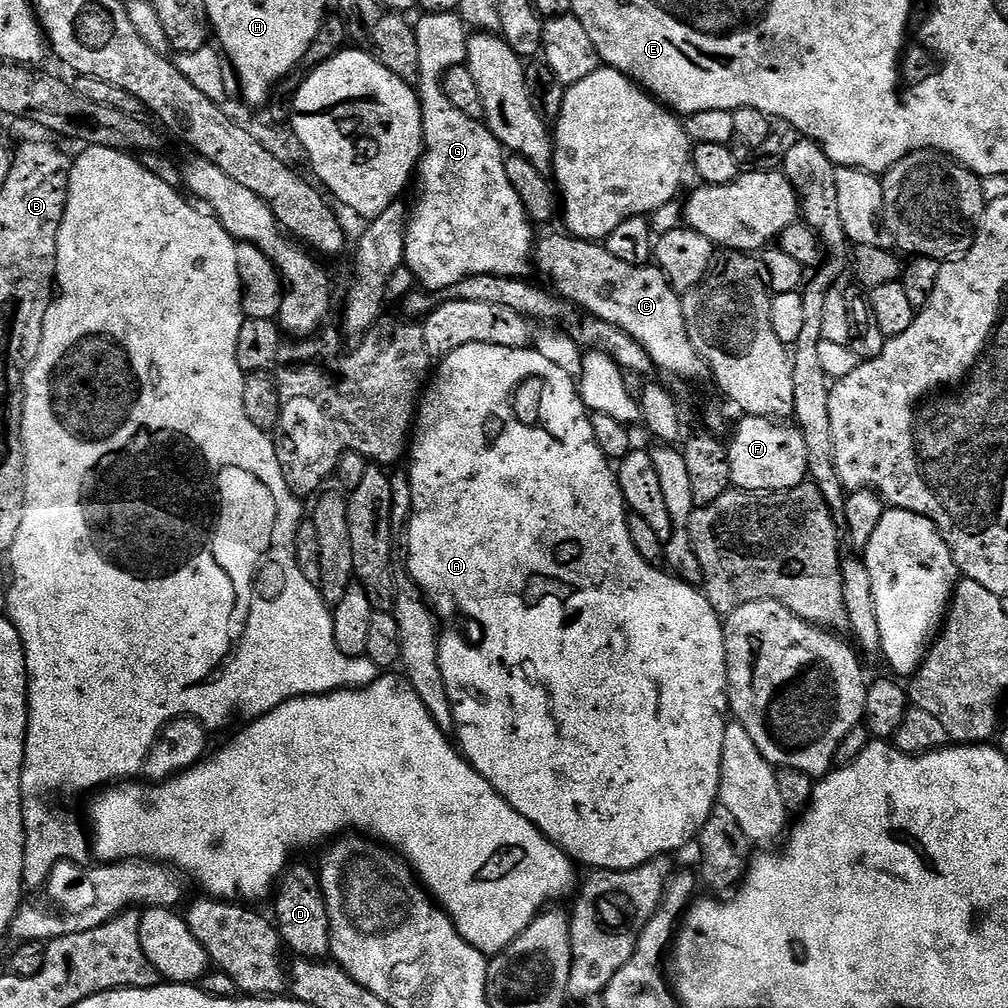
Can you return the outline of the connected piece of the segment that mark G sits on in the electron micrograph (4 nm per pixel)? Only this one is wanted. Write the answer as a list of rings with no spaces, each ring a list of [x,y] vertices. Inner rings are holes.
[[[430,12],[421,17],[420,21],[415,21],[414,27],[418,42],[418,95],[424,127],[424,150],[418,165],[420,197],[408,217],[404,263],[432,294],[443,288],[455,289],[458,282],[478,274],[523,277],[534,256],[534,225],[518,198],[518,192],[510,186],[510,178],[506,178],[506,150],[498,138],[494,138],[484,120],[462,114],[462,110],[446,98],[444,89],[444,75],[468,59],[469,29],[456,12]]]

